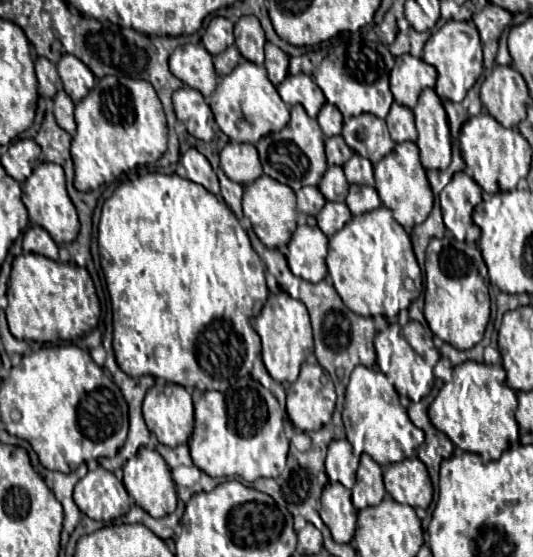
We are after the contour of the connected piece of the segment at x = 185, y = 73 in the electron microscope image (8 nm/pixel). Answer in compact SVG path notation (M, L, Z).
M200 43L176 47L170 55L170 71L188 87L200 91L206 101L210 99L218 75L212 65L212 55Z

